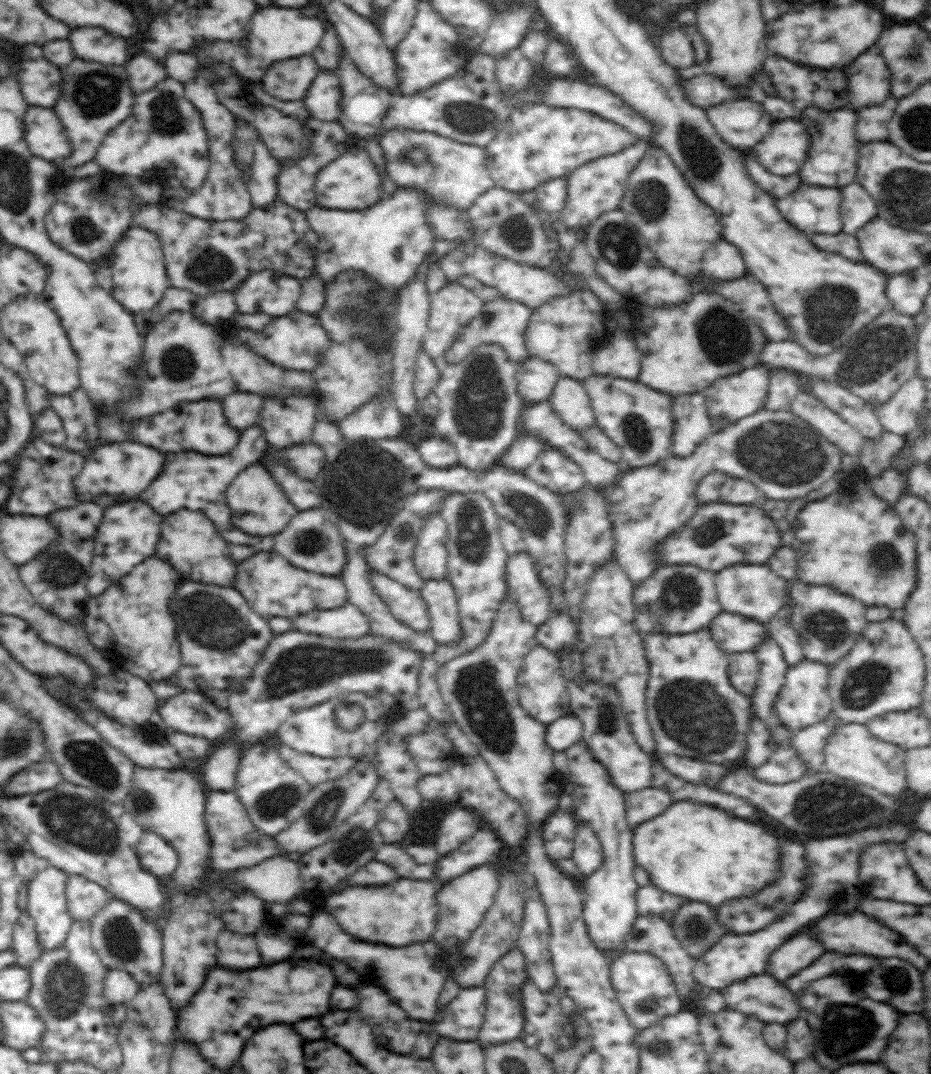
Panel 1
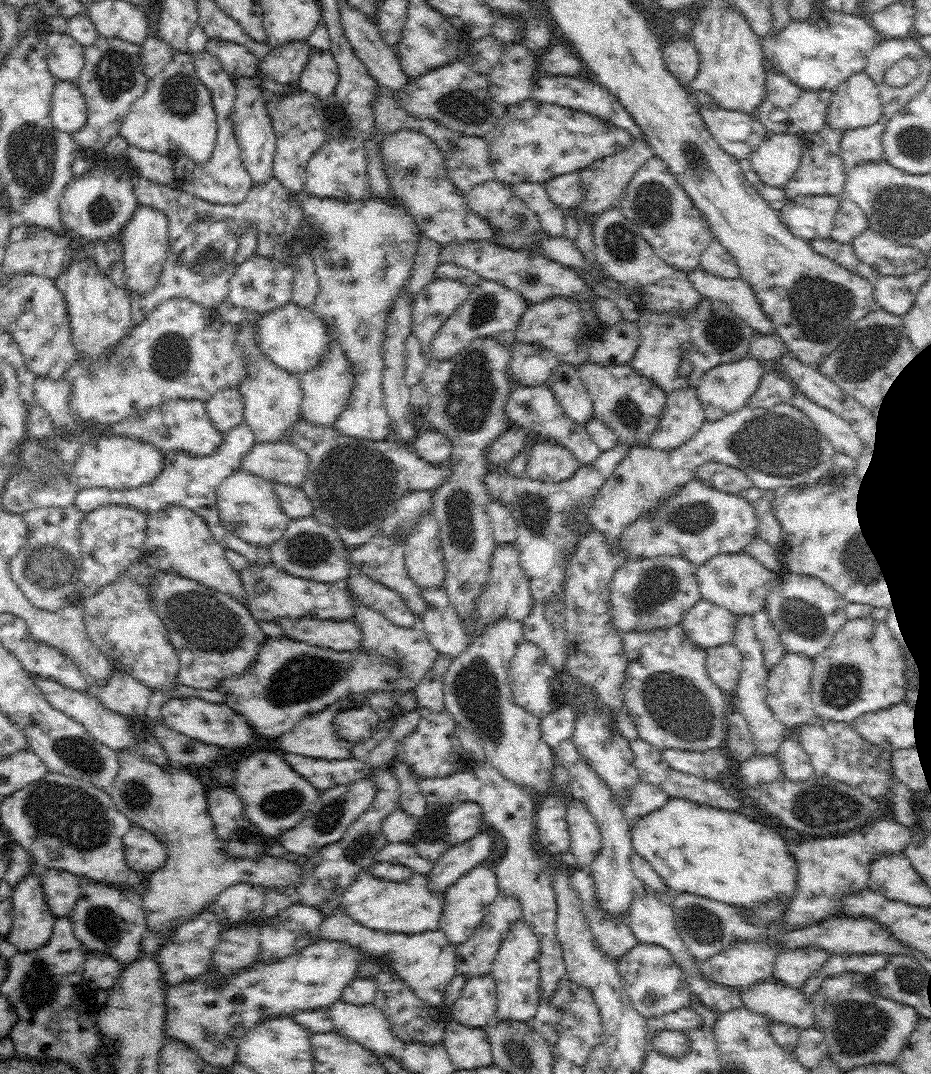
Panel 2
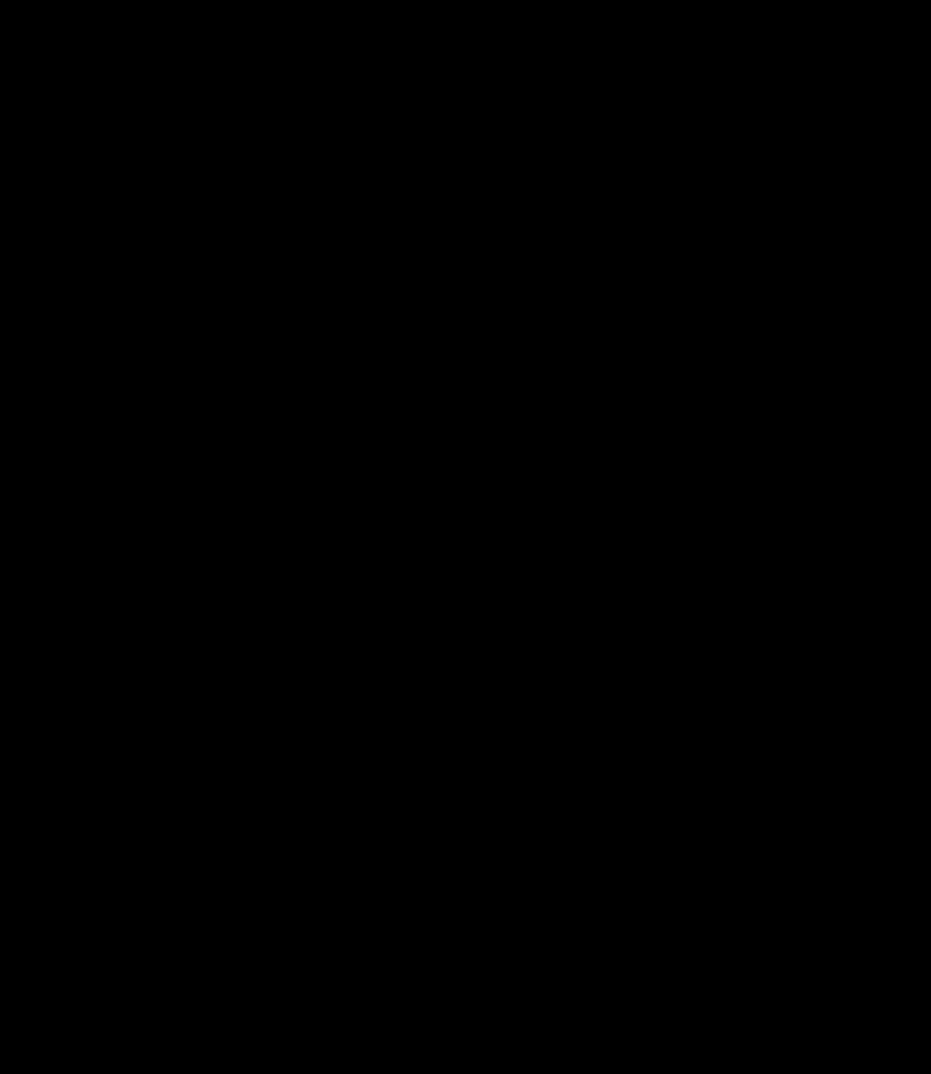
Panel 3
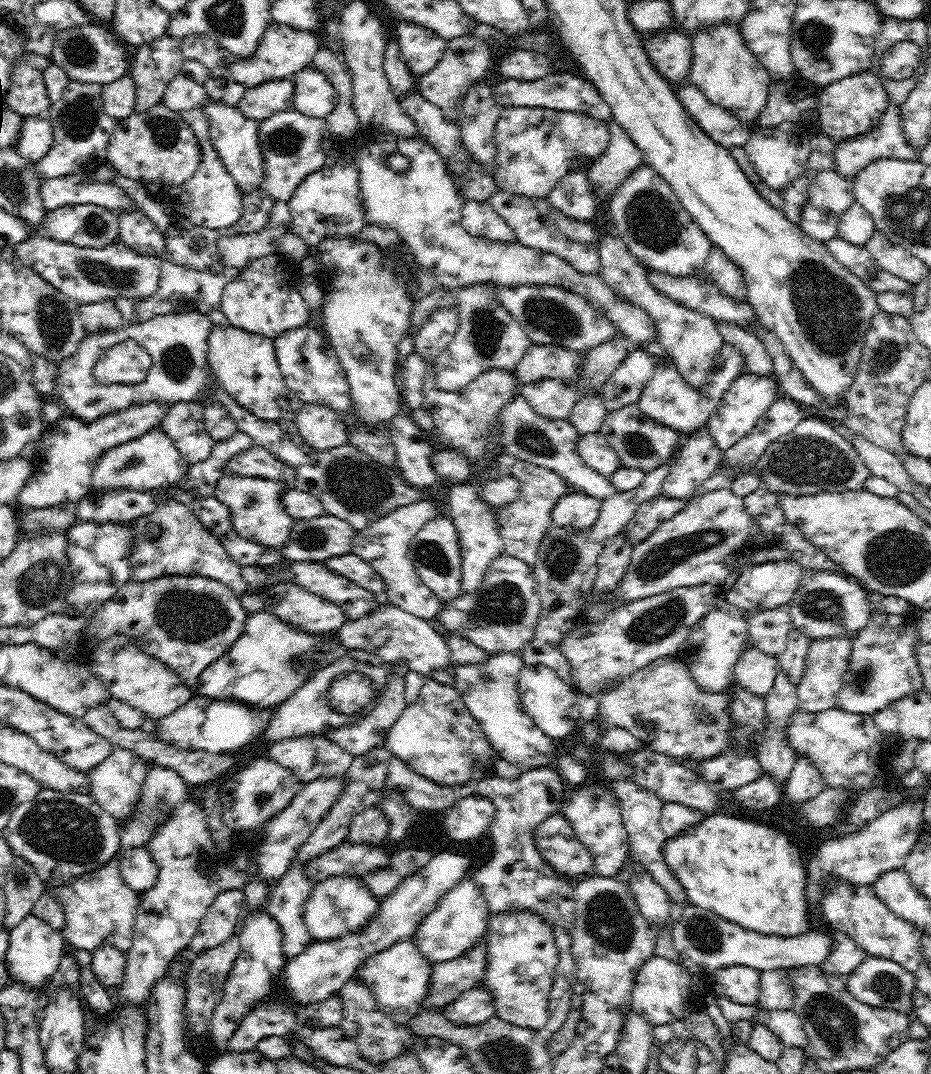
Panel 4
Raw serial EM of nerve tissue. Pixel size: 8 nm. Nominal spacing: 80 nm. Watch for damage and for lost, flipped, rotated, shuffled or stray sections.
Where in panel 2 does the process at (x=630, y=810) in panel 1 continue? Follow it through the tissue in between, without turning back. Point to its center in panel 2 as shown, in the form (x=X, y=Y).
(x=645, y=797)

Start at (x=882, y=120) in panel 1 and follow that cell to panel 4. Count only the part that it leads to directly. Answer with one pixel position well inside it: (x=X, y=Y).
(x=888, y=140)

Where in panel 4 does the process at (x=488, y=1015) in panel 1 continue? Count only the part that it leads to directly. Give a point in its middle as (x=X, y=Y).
(x=522, y=961)

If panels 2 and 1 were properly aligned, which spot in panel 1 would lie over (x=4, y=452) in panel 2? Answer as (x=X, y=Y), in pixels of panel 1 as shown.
(x=15, y=458)

